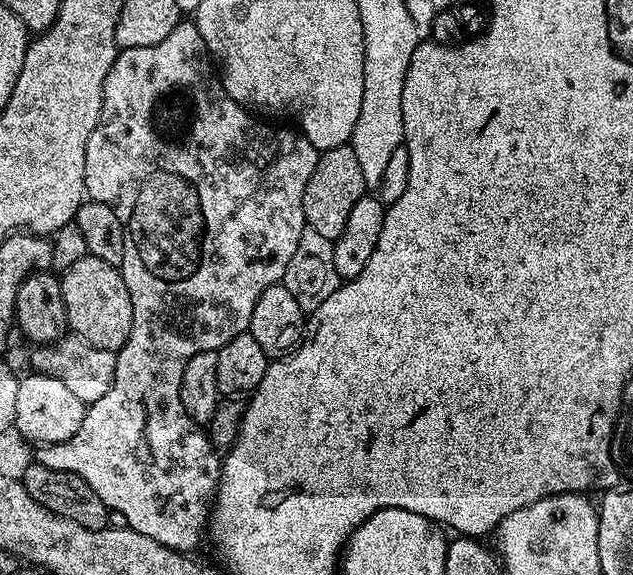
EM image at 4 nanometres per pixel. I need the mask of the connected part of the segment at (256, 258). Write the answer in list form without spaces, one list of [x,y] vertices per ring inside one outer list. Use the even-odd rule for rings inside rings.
[[[181,20],[177,22],[174,32],[162,40],[162,44],[150,44],[146,48],[130,48],[120,50],[114,64],[106,76],[104,95],[102,96],[102,112],[94,132],[90,132],[90,140],[86,140],[86,176],[84,189],[87,197],[93,202],[101,202],[114,208],[114,216],[118,216],[124,229],[124,251],[122,264],[118,267],[126,280],[126,288],[130,292],[130,304],[134,308],[134,320],[130,328],[130,336],[126,336],[126,344],[116,351],[114,364],[114,384],[110,384],[110,392],[102,396],[102,400],[94,400],[85,409],[82,428],[70,436],[70,440],[59,442],[53,446],[39,447],[39,465],[50,470],[66,472],[81,478],[94,490],[94,496],[102,500],[102,504],[113,515],[121,514],[123,525],[134,532],[142,532],[142,536],[150,536],[150,540],[158,540],[158,544],[166,544],[166,548],[181,552],[196,552],[200,541],[205,541],[206,527],[220,483],[221,455],[207,433],[182,408],[180,389],[182,388],[182,368],[190,360],[190,356],[198,356],[198,352],[220,350],[234,336],[248,330],[250,320],[254,316],[254,304],[258,304],[258,296],[266,292],[266,288],[277,285],[283,279],[286,268],[298,248],[298,240],[302,240],[302,232],[306,229],[302,200],[306,192],[306,184],[316,170],[321,151],[310,144],[303,134],[292,130],[275,130],[272,126],[263,126],[251,118],[249,111],[240,106],[227,94],[220,84],[213,59],[206,44],[202,40],[202,32],[198,32],[195,21]]]

